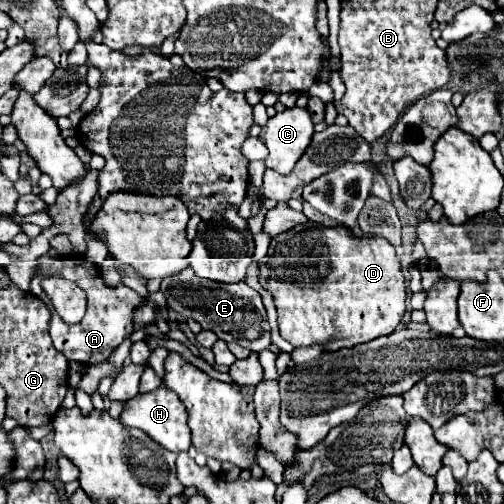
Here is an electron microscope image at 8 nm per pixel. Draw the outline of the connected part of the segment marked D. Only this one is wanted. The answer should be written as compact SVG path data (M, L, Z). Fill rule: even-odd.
M306 222L294 226L288 232L278 234L268 248L264 262L260 264L260 284L272 292L278 310L280 336L298 346L312 346L330 342L330 350L352 348L374 340L376 336L386 336L396 330L402 322L406 310L406 282L400 268L400 260L394 254L394 246L380 236L354 236L346 226L322 226L316 222Z

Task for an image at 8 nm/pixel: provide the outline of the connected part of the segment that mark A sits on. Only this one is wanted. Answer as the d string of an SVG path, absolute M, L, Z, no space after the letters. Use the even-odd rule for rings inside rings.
M90 274L86 276L86 282L78 282L80 288L88 294L88 310L86 316L78 324L66 324L55 311L51 300L45 295L39 276L34 276L32 280L32 294L40 298L51 311L50 336L54 346L68 358L76 360L82 364L98 364L110 358L110 354L116 350L116 346L134 330L132 328L132 312L136 306L140 306L146 298L138 296L134 290L128 286L116 286L110 288L104 284L100 274Z

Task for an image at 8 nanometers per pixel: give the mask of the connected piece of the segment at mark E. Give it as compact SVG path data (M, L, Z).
M188 266L180 274L164 278L162 292L166 296L168 308L176 310L184 318L194 318L196 322L202 324L202 328L210 328L224 342L238 342L240 346L244 342L244 348L254 352L262 352L272 344L270 324L266 318L266 308L262 304L262 298L256 290L246 286L244 280L232 286L224 286L220 282L208 282L204 278L196 278L192 268Z

